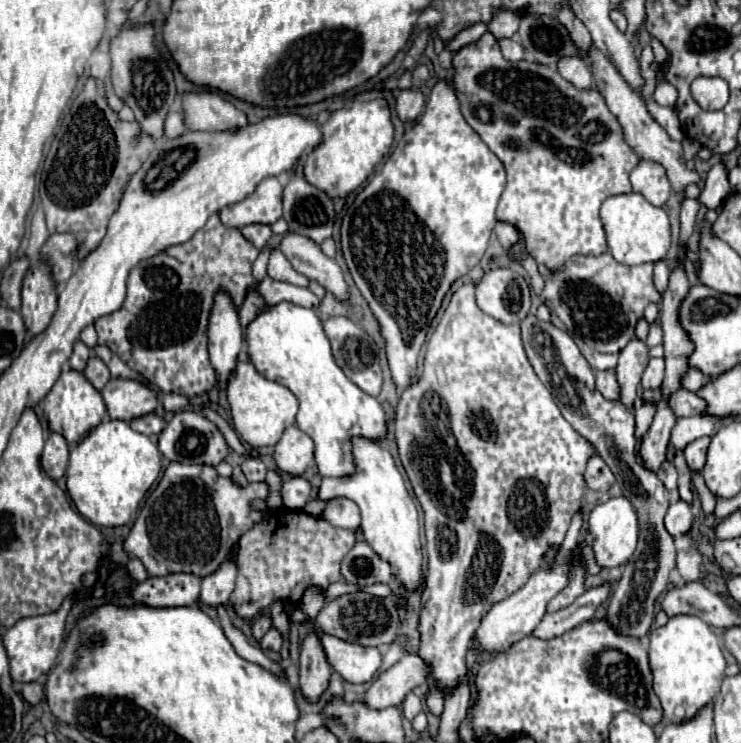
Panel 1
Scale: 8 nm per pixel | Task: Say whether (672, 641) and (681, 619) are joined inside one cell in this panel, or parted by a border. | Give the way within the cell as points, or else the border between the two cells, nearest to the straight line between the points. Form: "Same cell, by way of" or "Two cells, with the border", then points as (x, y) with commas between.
Same cell, by way of (681, 640)

